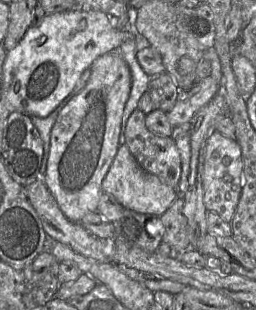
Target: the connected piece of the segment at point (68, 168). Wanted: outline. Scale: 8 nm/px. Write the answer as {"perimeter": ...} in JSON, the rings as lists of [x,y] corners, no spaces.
{"perimeter":[[[113,51],[107,54],[104,54],[98,57],[91,66],[91,74],[85,85],[85,87],[73,98],[67,102],[67,104],[61,109],[56,121],[51,130],[51,141],[50,141],[50,154],[47,161],[47,170],[44,176],[44,183],[46,184],[48,190],[51,192],[55,198],[58,206],[64,213],[64,215],[72,222],[79,222],[86,214],[91,212],[97,212],[97,206],[100,200],[101,195],[103,194],[102,190],[102,181],[106,176],[114,157],[119,148],[119,136],[121,129],[121,122],[123,117],[123,112],[125,105],[128,101],[131,90],[131,72],[128,64],[123,59],[122,55],[118,51]]]}

